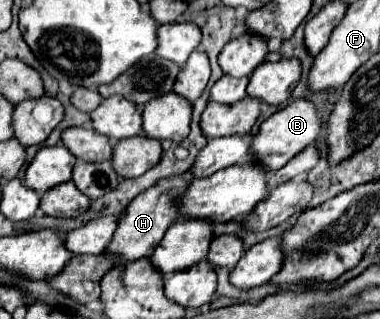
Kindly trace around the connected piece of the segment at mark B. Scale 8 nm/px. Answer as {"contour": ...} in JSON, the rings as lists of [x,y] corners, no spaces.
{"contour":[[[294,99],[284,109],[270,115],[262,125],[258,135],[252,139],[252,153],[256,155],[258,163],[264,165],[268,171],[284,167],[296,153],[308,147],[312,141],[318,139],[322,129],[322,119],[318,119],[318,107],[310,99]]]}

